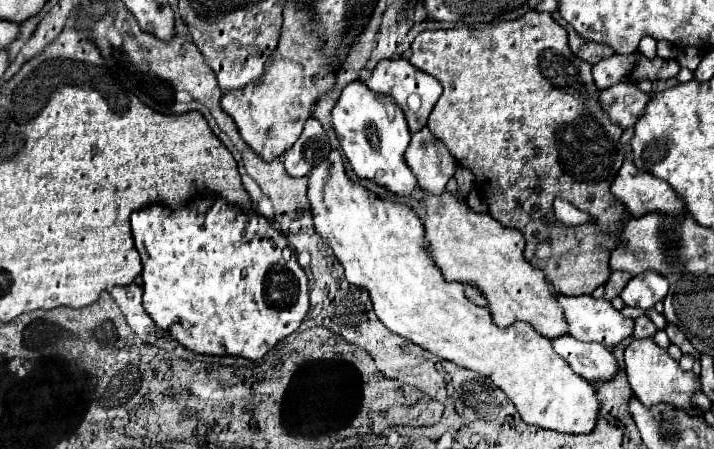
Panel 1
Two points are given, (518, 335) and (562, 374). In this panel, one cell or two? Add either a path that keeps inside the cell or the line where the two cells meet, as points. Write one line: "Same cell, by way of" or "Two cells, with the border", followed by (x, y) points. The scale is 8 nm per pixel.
Same cell, by way of (532, 361)

